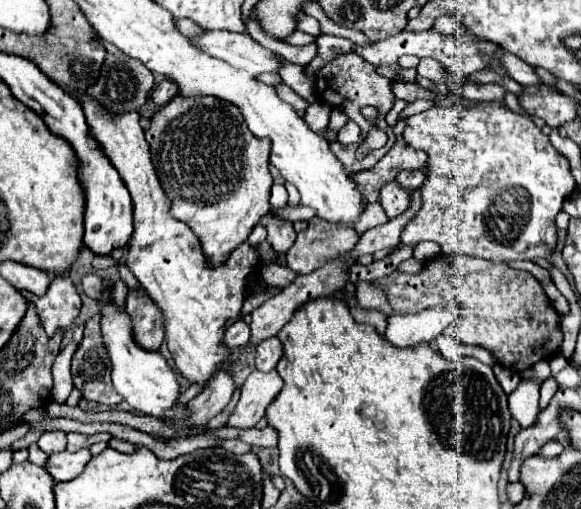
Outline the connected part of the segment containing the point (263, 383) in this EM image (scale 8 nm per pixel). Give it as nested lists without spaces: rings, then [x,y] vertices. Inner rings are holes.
[[[259,370],[251,372],[249,378],[241,386],[241,398],[227,418],[225,426],[227,428],[251,428],[255,426],[267,408],[271,400],[279,394],[279,388],[283,386],[283,380],[279,380],[279,374],[275,370],[263,374]]]

